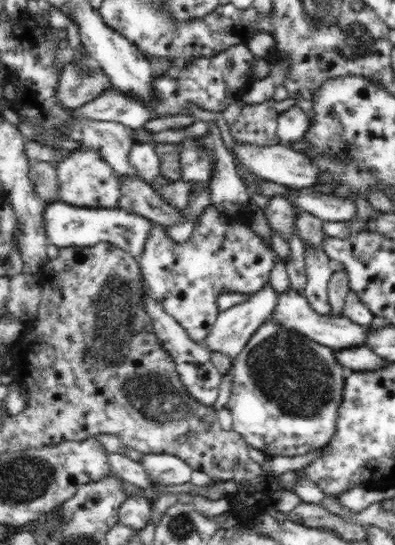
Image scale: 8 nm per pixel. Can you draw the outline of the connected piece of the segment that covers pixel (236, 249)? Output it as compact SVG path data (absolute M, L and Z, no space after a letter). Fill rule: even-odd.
M208 205L197 219L196 232L184 243L174 243L167 234L168 227L152 221L150 235L140 255L139 266L142 272L144 287L163 308L172 316L190 336L191 340L201 343L216 321L218 306L216 297L221 293L253 294L269 282L269 275L275 261L281 258L271 247L267 247L257 233L253 232L251 222L243 214L240 217L227 217L213 205Z

